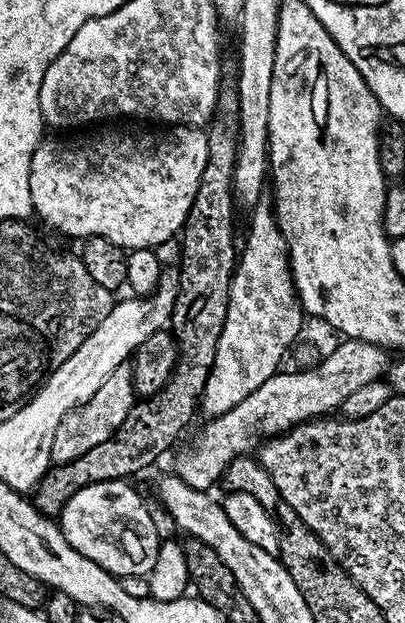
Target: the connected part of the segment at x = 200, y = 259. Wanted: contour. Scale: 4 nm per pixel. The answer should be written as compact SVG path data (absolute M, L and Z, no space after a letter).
M230 69L230 71L225 70L220 77L220 92L216 98L216 108L212 114L211 123L207 124L206 130L208 132L208 152L206 153L206 169L202 169L202 181L198 185L198 193L194 193L194 205L190 205L190 213L186 217L184 222L184 230L179 236L178 244L180 243L180 268L178 268L178 274L180 280L178 281L178 293L176 294L176 304L172 310L172 322L170 324L170 330L176 341L176 350L178 352L176 356L176 365L172 369L172 376L168 378L162 390L158 393L154 393L151 397L145 398L143 401L136 401L133 407L129 411L129 415L117 431L109 437L108 440L102 441L100 445L95 445L94 448L90 449L84 455L78 457L76 460L72 460L69 463L57 463L53 466L42 478L40 478L40 483L36 486L34 492L34 502L38 510L43 515L49 517L59 516L60 511L66 505L66 501L70 501L70 497L74 497L74 493L78 493L78 489L82 489L86 485L91 483L101 483L102 481L110 481L111 479L122 479L127 480L128 475L136 475L139 471L144 471L148 466L151 465L155 459L160 459L172 446L176 443L176 438L187 429L188 426L192 423L192 418L195 415L198 415L198 412L201 410L201 399L203 397L203 390L206 389L207 378L210 377L211 367L214 365L214 357L218 348L218 339L222 335L222 329L226 322L226 311L227 311L227 299L228 299L228 290L230 289L231 279L233 271L236 268L237 258L238 258L238 241L236 245L236 209L238 210L238 203L234 198L233 187L232 187L232 178L235 173L235 161L236 161L236 151L239 149L239 139L240 139L240 127L239 127L239 93L237 89L237 72Z

